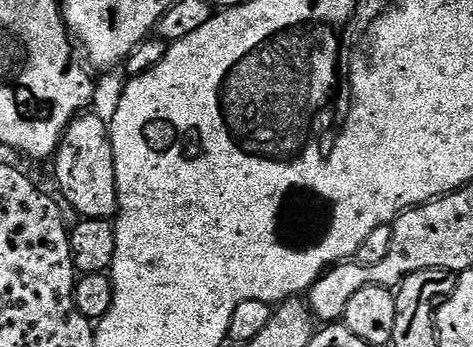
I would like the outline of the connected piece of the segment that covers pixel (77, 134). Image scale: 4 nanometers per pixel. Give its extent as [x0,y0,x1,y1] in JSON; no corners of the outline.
[53,111,119,221]

